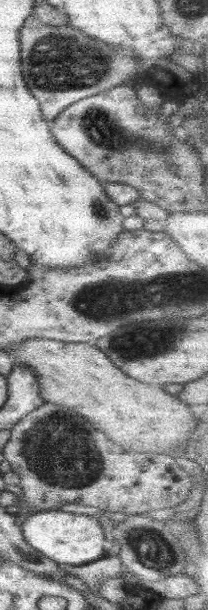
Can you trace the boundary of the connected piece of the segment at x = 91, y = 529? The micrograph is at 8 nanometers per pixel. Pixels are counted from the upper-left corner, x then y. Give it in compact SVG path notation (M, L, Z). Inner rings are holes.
M47 510L33 512L26 517L20 526L23 540L34 551L50 561L63 563L61 567L77 567L102 559L107 552L103 551L105 537L97 518L88 515L72 514L64 511Z

